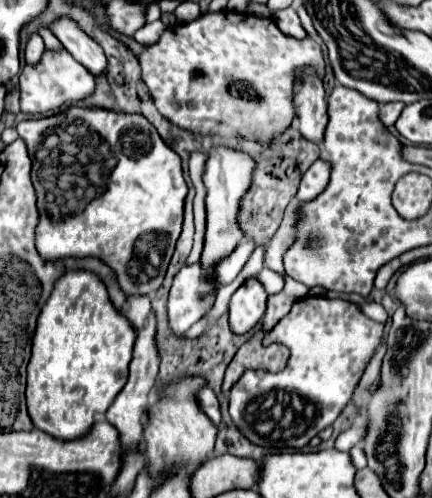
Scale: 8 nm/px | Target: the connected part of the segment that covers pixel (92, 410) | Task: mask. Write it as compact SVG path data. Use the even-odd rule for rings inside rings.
M68 271L56 283L48 303L44 305L38 327L32 341L32 357L28 363L28 387L26 405L28 415L36 429L56 437L56 439L80 439L84 437L98 413L106 413L116 395L122 391L128 379L128 363L132 359L132 343L136 341L136 331L128 327L124 319L110 303L104 283L88 271Z

